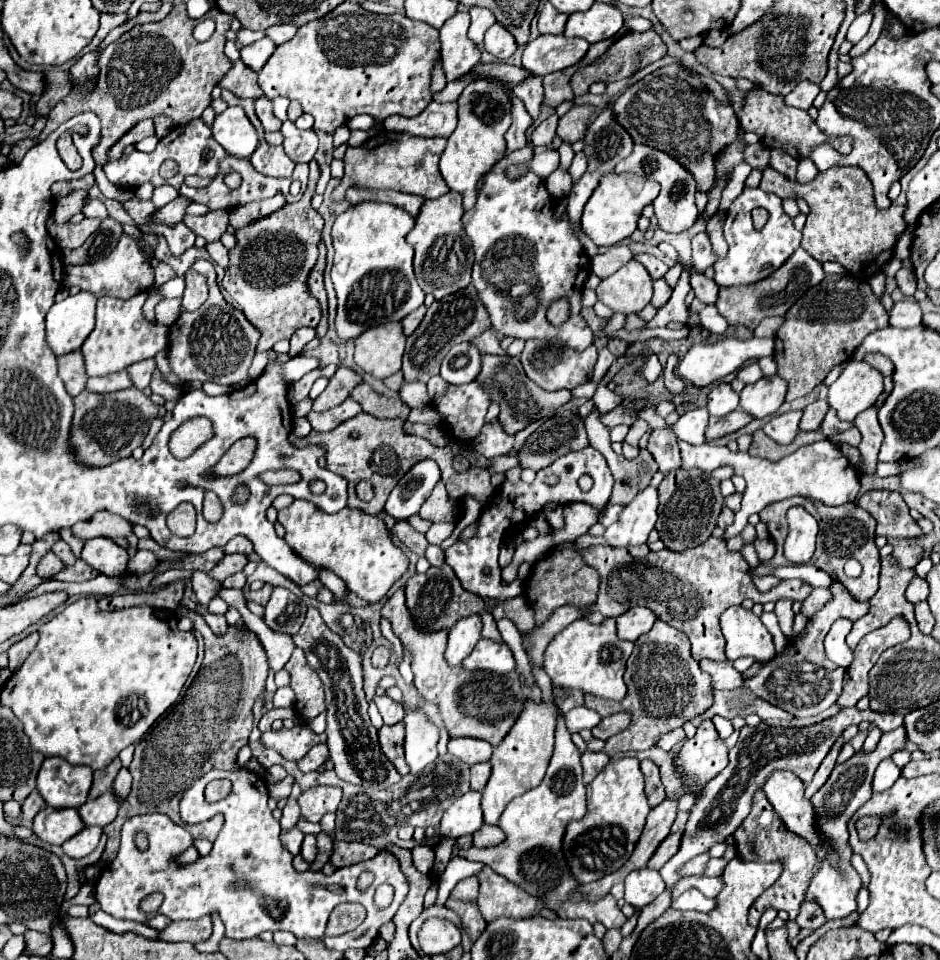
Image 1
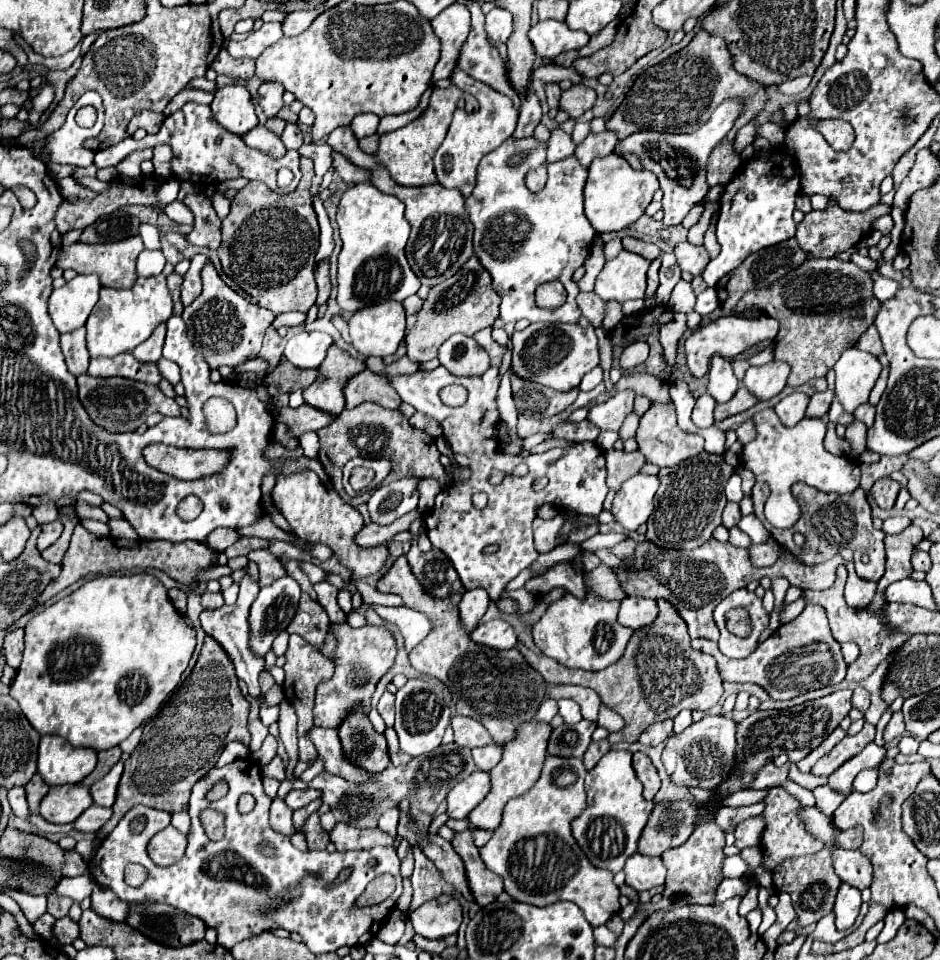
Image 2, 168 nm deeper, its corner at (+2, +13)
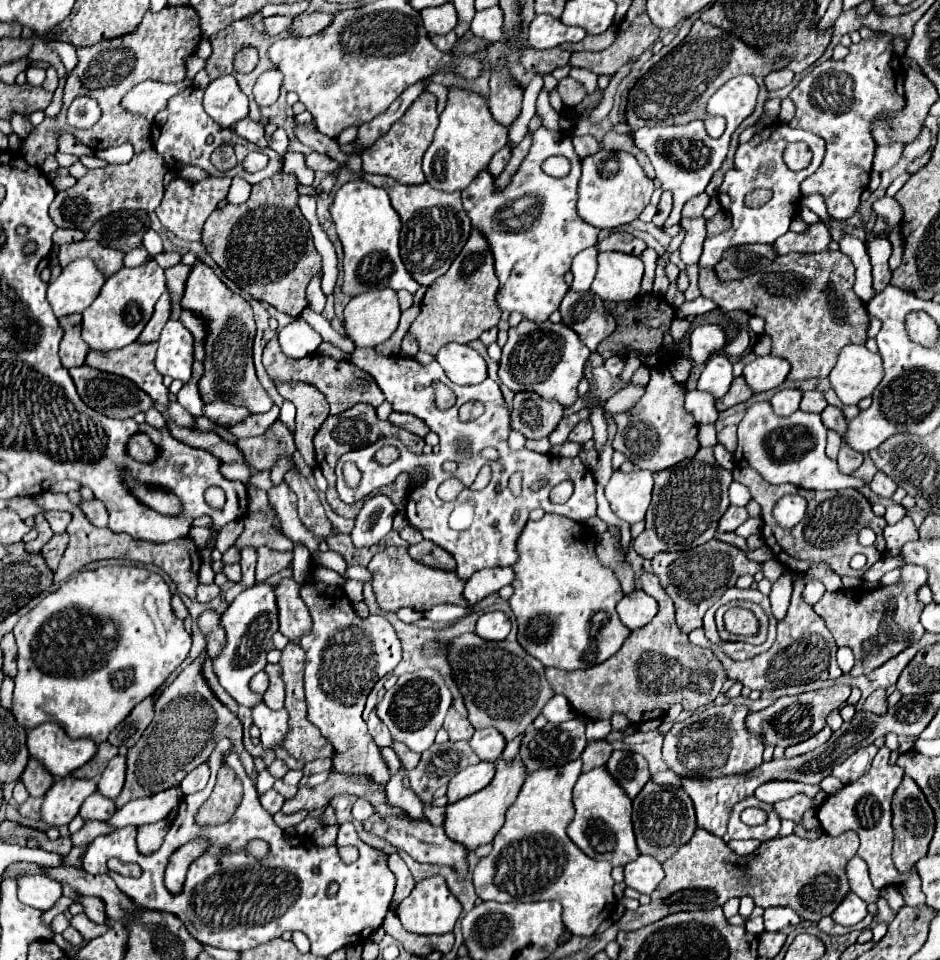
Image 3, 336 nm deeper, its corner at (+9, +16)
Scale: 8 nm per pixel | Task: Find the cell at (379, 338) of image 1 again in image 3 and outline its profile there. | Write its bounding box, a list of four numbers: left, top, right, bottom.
[345,288,399,348]

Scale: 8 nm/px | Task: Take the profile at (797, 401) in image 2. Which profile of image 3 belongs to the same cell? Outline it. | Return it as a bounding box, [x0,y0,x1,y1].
[771,388,803,416]

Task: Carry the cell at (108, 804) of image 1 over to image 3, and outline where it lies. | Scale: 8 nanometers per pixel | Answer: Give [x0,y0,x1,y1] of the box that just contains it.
[97,756,125,798]

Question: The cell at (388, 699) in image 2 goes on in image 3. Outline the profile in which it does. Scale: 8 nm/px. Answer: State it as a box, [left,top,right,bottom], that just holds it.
[367,710,393,746]

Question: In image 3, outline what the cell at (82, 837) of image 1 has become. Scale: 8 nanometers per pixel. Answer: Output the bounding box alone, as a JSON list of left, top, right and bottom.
[79,792,117,820]

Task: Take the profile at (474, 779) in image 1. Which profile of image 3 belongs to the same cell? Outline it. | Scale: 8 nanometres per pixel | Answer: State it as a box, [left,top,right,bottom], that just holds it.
[469,728,505,762]

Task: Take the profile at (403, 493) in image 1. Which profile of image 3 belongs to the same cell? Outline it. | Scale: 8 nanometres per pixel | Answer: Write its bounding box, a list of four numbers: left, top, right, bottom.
[351,494,397,548]

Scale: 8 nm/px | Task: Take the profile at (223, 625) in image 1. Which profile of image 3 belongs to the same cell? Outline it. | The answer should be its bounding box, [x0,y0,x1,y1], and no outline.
[197,584,221,604]

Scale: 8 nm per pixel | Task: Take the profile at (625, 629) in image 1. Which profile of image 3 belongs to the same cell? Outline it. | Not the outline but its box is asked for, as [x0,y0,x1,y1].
[617,590,657,630]

